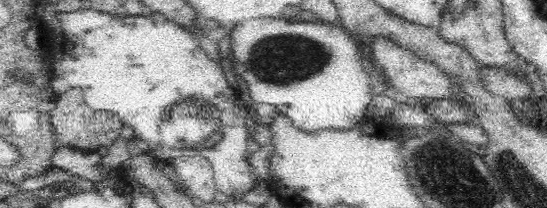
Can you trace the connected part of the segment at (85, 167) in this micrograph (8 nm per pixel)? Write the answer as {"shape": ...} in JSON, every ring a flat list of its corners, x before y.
{"shape":[[62,145,54,152,51,162,70,174,94,183,101,180,107,172,100,166,101,159,102,156,97,151,90,153]]}

